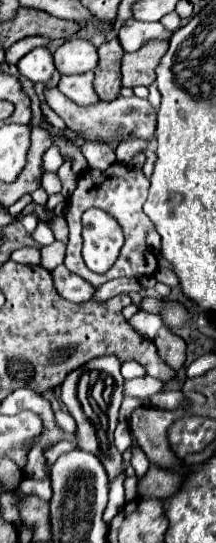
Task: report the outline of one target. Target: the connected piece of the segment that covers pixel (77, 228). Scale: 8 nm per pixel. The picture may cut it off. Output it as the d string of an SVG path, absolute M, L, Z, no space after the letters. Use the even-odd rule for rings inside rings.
M111 165L107 171L85 171L79 177L79 185L75 189L75 193L69 199L69 213L67 213L67 223L69 223L69 243L67 243L67 257L65 257L65 267L79 275L81 279L93 283L93 287L99 287L111 279L117 277L141 277L141 275L153 275L157 269L157 263L151 263L145 257L147 251L147 243L145 243L145 235L153 229L151 219L143 213L143 203L147 199L147 189L149 189L149 181L145 179L143 171L133 171L125 165ZM87 181L91 183L91 189L87 191ZM91 207L99 207L105 209L109 213L115 213L115 219L119 221L119 225L123 227L125 233L125 247L121 249L119 259L115 261L115 265L105 273L105 275L95 275L93 271L87 269L81 251L77 249L77 235L81 235L81 215L83 211L91 209Z

